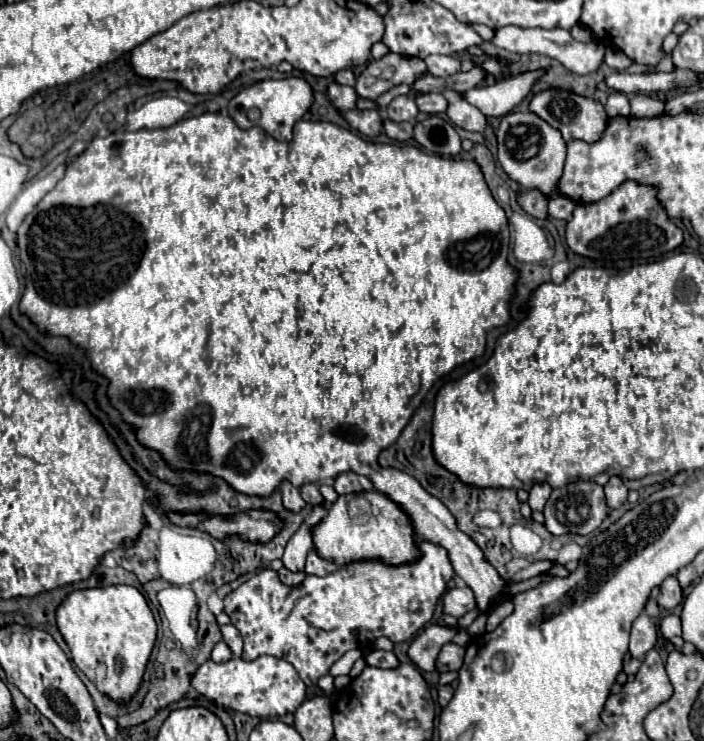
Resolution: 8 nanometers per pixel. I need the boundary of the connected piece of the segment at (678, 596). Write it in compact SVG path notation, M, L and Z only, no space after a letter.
M673 576L667 578L667 580L661 584L661 592L659 592L659 598L657 598L659 606L661 606L663 610L673 610L681 600L683 600L683 590L681 590L677 578L673 578Z

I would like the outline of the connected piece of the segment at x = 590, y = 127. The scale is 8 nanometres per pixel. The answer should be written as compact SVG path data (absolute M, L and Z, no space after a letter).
M549 88L549 90L541 90L541 92L533 94L533 98L529 102L529 110L535 112L539 118L543 118L553 128L557 128L565 140L597 142L607 126L607 112L601 102L573 94L569 90L561 90L561 88Z

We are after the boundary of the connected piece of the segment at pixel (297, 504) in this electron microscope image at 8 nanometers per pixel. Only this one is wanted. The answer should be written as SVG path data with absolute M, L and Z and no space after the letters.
M283 480L281 486L279 486L279 490L281 490L281 494L283 494L283 506L285 506L285 508L289 508L289 510L293 510L293 512L299 512L299 510L305 506L305 500L301 498L299 490L297 490L291 482Z

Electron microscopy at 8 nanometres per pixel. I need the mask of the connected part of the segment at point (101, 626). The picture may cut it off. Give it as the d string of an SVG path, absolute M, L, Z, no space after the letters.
M135 586L73 590L59 604L55 620L75 666L99 692L117 702L127 702L141 684L145 664L157 638L157 622L147 598Z

